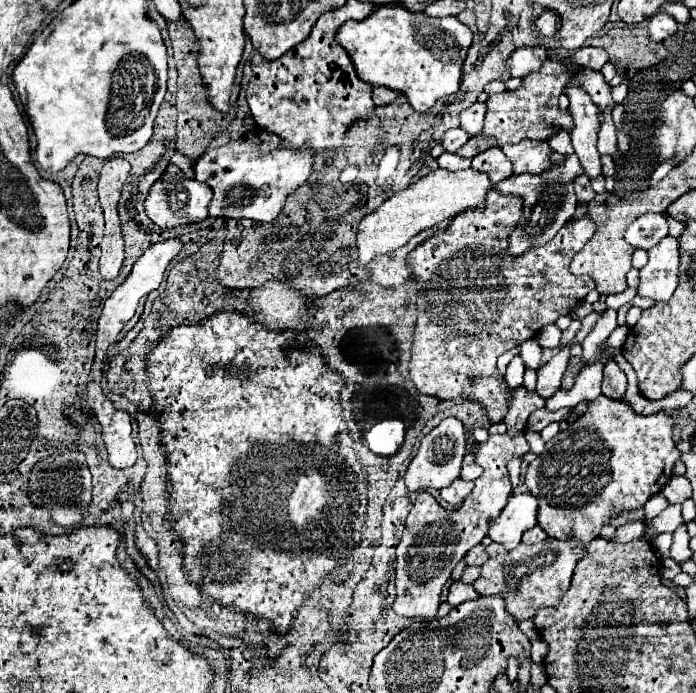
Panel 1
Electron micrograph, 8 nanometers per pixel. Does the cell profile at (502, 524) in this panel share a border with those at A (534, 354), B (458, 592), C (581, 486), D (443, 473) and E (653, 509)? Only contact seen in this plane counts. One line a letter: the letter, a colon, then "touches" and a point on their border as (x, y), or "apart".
A: apart
B: apart
C: touches (537, 505)
D: apart
E: apart

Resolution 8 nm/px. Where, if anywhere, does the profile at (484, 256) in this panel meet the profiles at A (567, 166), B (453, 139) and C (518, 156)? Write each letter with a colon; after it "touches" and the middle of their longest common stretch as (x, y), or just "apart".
A: touches (518, 223)
B: apart
C: apart

